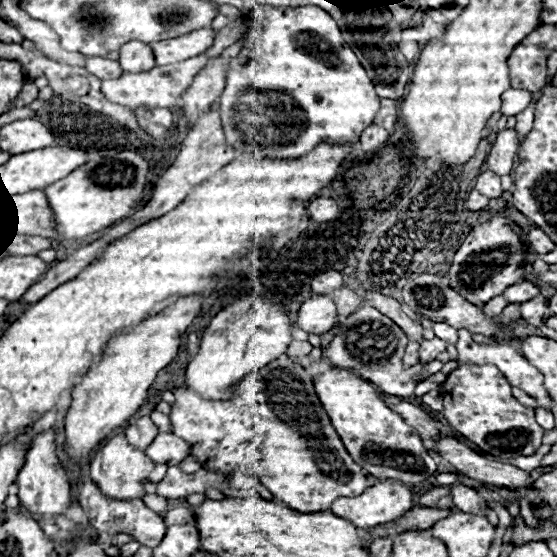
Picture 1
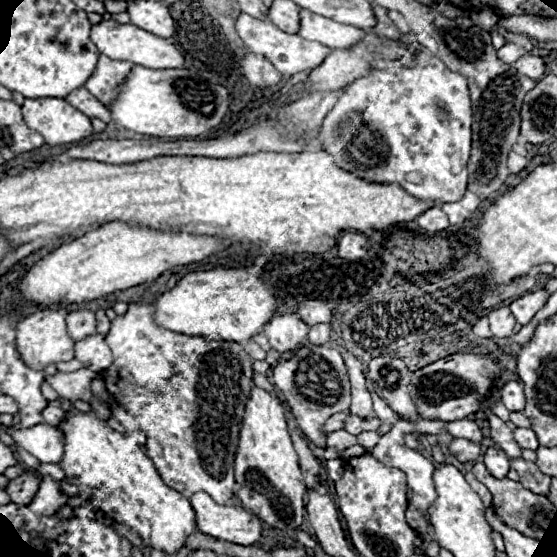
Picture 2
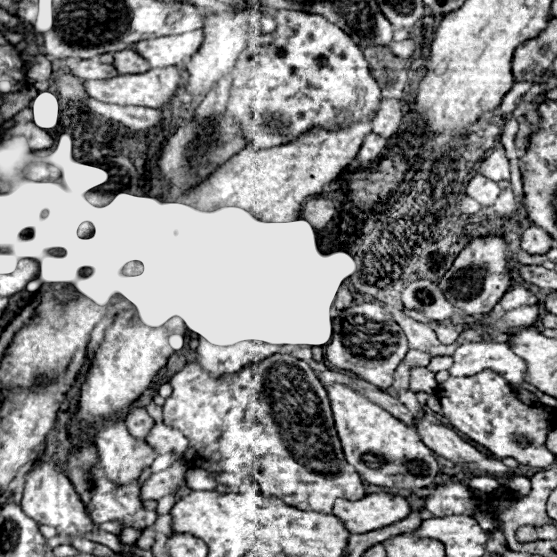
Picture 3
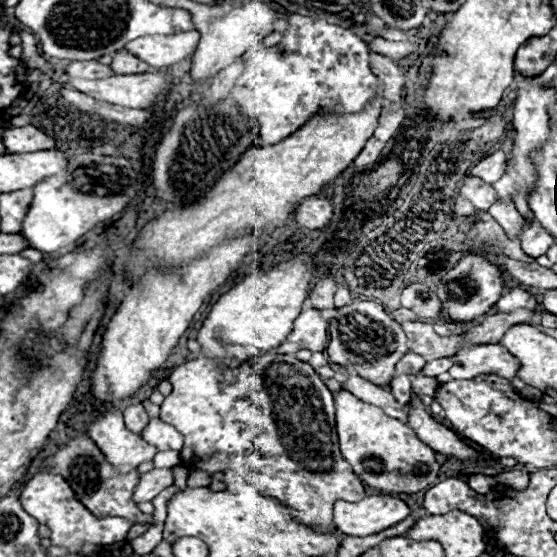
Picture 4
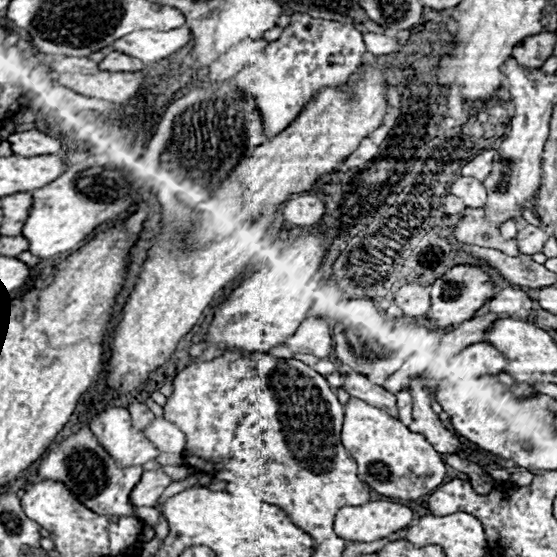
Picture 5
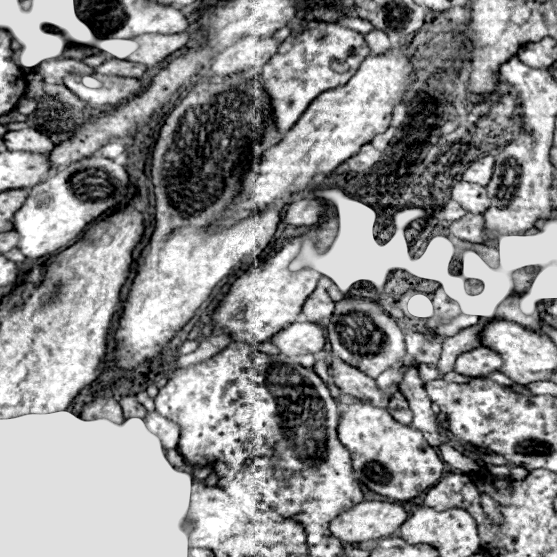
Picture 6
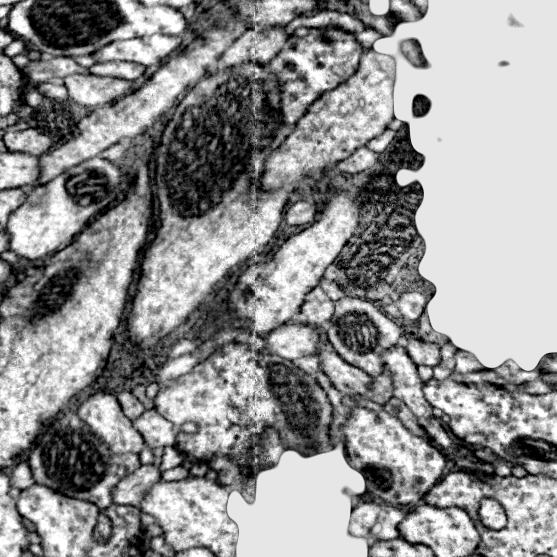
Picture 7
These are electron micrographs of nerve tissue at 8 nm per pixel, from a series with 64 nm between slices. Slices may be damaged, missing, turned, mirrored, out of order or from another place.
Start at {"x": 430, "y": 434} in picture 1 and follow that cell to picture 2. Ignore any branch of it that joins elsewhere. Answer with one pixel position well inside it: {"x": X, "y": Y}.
{"x": 310, "y": 468}

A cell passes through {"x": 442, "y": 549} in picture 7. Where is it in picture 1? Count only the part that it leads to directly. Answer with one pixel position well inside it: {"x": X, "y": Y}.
{"x": 469, "y": 537}

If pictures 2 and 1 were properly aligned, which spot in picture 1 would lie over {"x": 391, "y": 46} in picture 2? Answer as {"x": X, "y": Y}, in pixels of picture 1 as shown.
{"x": 238, "y": 23}

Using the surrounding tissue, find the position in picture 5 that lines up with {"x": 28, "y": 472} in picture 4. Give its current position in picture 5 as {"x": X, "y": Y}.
{"x": 33, "y": 475}

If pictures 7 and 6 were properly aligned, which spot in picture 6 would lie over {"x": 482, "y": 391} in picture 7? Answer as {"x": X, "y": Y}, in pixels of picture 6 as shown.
{"x": 482, "y": 391}

